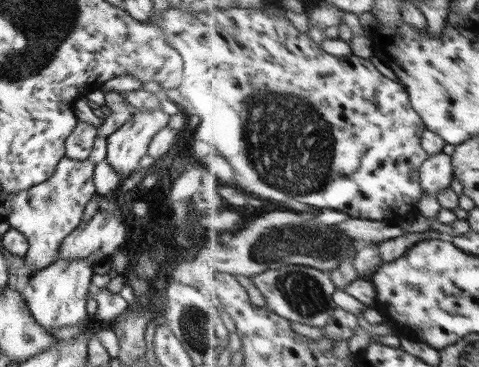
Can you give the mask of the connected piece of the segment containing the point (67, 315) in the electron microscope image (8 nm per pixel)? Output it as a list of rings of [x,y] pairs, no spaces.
[[[57,260],[54,264],[39,270],[28,279],[20,292],[25,298],[28,310],[34,320],[47,331],[61,326],[74,326],[89,319],[86,312],[86,296],[95,266],[90,261]]]

